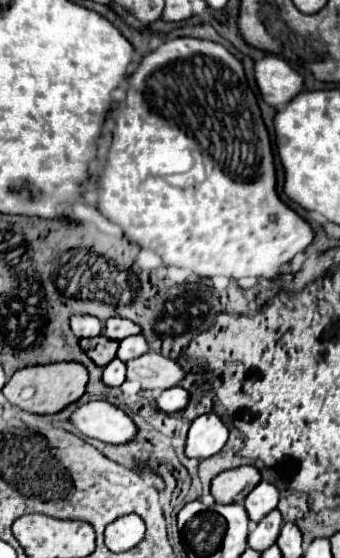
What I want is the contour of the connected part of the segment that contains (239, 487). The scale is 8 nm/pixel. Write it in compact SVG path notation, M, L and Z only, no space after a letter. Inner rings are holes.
M238 466L212 480L212 496L218 504L242 502L260 484L260 480L262 476L256 466Z

